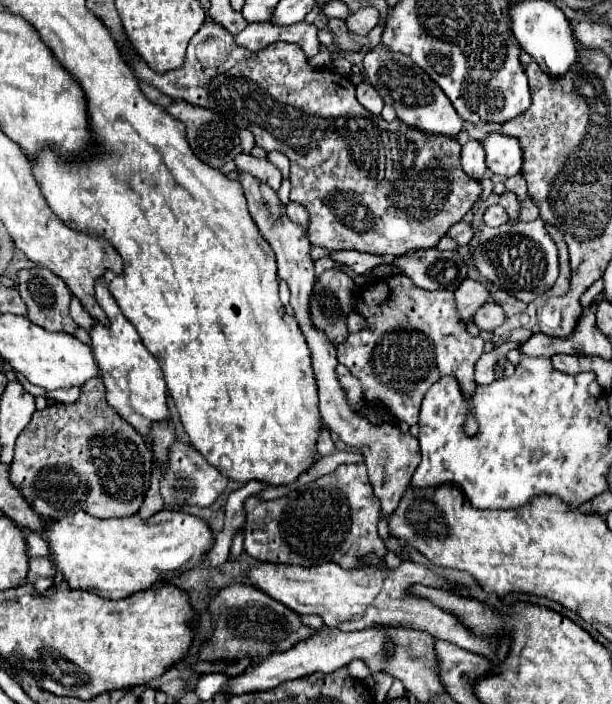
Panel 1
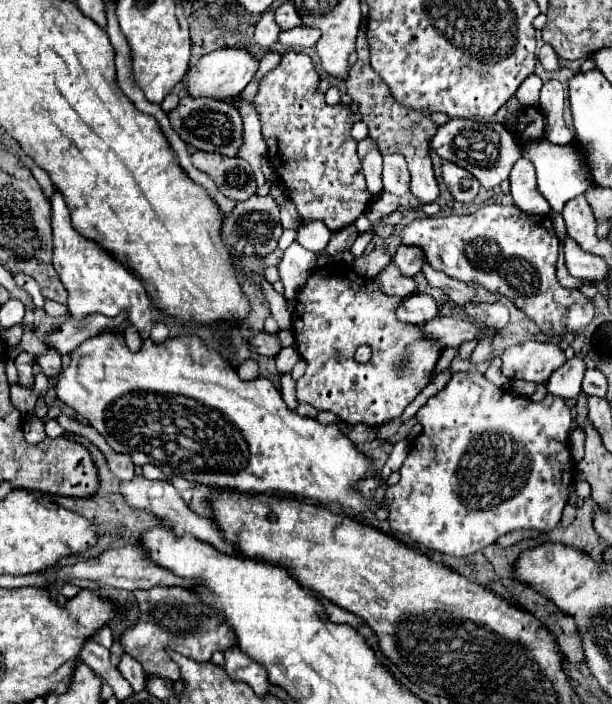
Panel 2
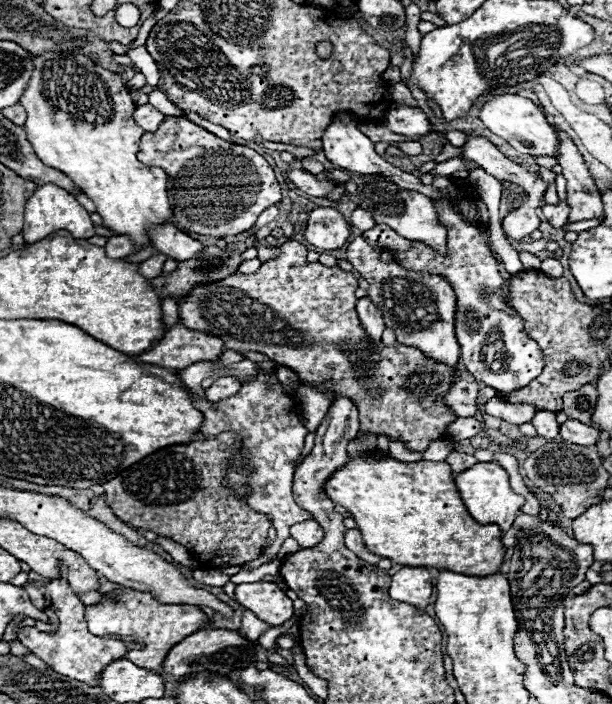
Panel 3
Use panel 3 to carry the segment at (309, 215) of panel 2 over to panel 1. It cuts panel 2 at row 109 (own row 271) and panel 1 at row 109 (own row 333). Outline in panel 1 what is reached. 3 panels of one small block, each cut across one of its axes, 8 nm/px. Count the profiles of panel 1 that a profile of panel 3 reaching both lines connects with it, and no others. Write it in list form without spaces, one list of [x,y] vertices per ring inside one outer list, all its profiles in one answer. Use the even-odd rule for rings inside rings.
[[[206,20],[202,24],[202,28],[196,32],[194,40],[190,42],[188,46],[188,54],[186,54],[186,62],[184,62],[184,68],[182,70],[172,70],[168,74],[158,74],[154,70],[150,70],[146,66],[146,62],[142,60],[142,56],[136,54],[136,58],[132,60],[132,70],[136,72],[136,76],[158,88],[162,94],[170,96],[172,100],[184,100],[192,106],[198,106],[198,108],[206,108],[206,110],[212,110],[216,114],[230,114],[232,122],[236,124],[236,128],[246,128],[254,134],[256,138],[256,146],[264,148],[266,152],[272,152],[272,150],[278,150],[282,154],[286,154],[290,158],[290,182],[292,182],[292,192],[290,192],[290,200],[292,202],[298,202],[302,204],[308,212],[310,212],[310,228],[308,228],[308,238],[312,242],[312,246],[320,246],[320,248],[326,248],[326,250],[358,250],[358,252],[368,252],[368,254],[392,254],[392,256],[400,256],[404,252],[410,252],[410,250],[418,250],[418,248],[432,248],[446,232],[452,224],[460,222],[464,218],[464,214],[474,206],[474,202],[478,200],[480,192],[482,192],[482,186],[472,180],[470,176],[464,174],[464,170],[460,168],[460,144],[458,140],[448,140],[446,136],[424,136],[424,132],[416,130],[416,128],[408,128],[406,124],[400,124],[400,120],[394,120],[394,122],[384,122],[382,116],[372,116],[364,106],[358,104],[356,96],[354,96],[354,84],[346,78],[346,76],[340,76],[338,72],[332,72],[332,70],[314,70],[310,64],[308,64],[308,58],[304,56],[304,50],[296,44],[288,44],[288,42],[274,42],[258,52],[252,52],[244,46],[238,46],[234,42],[234,36],[226,32],[224,26],[220,26],[218,22],[214,20]],[[316,128],[326,128],[322,138],[316,142],[314,148],[310,148],[310,140],[316,140]]]

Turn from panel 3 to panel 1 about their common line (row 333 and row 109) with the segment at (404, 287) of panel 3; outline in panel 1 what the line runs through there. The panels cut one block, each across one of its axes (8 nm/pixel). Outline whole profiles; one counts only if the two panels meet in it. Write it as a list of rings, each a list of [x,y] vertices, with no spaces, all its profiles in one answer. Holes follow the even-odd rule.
[[[376,46],[364,56],[364,74],[368,82],[374,86],[374,90],[382,96],[384,104],[394,106],[396,116],[404,124],[418,128],[420,132],[426,132],[426,134],[444,134],[450,138],[456,138],[458,132],[462,130],[464,120],[460,120],[448,96],[444,96],[440,86],[432,84],[430,76],[422,68],[416,68],[416,64],[408,60],[408,56],[386,52],[384,46]]]

